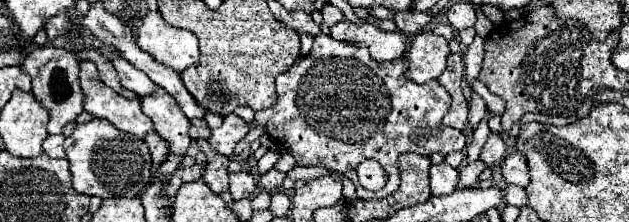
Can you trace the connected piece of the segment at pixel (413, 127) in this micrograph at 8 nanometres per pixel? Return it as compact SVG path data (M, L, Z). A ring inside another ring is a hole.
M319 34L315 38L311 52L307 56L299 58L299 62L295 62L295 66L289 68L285 74L277 76L277 94L279 94L277 104L267 108L267 110L259 110L255 114L253 126L245 124L245 120L241 120L237 114L225 116L223 124L219 128L211 130L209 144L219 154L233 156L237 142L249 130L261 126L273 140L281 142L281 146L291 152L291 156L297 160L297 166L323 166L327 170L337 170L355 184L359 198L363 198L363 200L385 198L399 188L399 170L397 170L397 156L399 154L417 152L417 154L429 156L431 152L449 154L449 152L465 148L463 132L459 132L455 128L447 128L441 124L441 118L449 112L449 106L451 106L451 98L449 98L447 90L437 80L425 82L421 86L413 84L411 80L405 78L405 68L407 68L405 58L391 60L391 62L375 62L369 56L369 50L365 46L357 48L353 44L337 42L331 36ZM417 128L429 130L429 132L417 134ZM365 158L377 160L381 164L381 168L389 174L389 184L385 184L377 192L363 188L357 180L355 168Z

